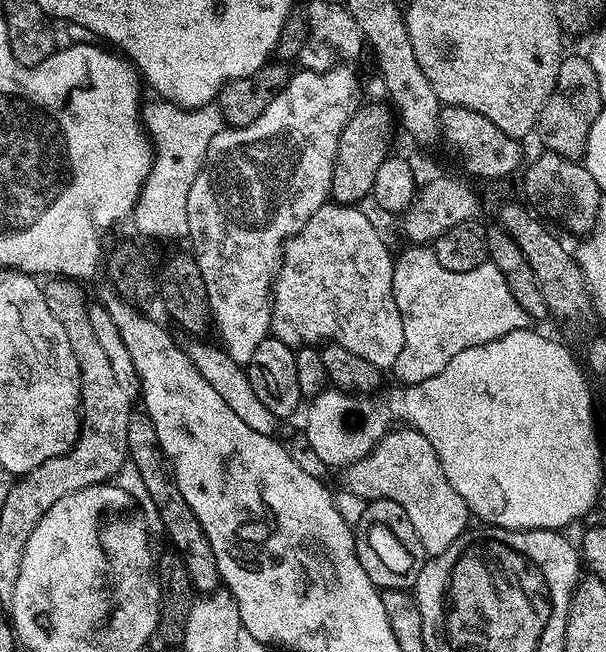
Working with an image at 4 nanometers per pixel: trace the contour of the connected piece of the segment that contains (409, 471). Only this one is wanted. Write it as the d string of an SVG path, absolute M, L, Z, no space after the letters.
M403 426L397 432L388 432L377 439L372 445L372 451L367 452L360 460L347 465L344 480L347 491L358 494L365 502L369 500L389 500L398 502L402 510L406 510L406 518L414 526L414 534L418 534L418 542L422 542L425 553L429 557L442 554L442 550L449 548L454 541L469 527L470 513L462 494L450 486L438 458L434 454L434 446L424 435L411 426Z

